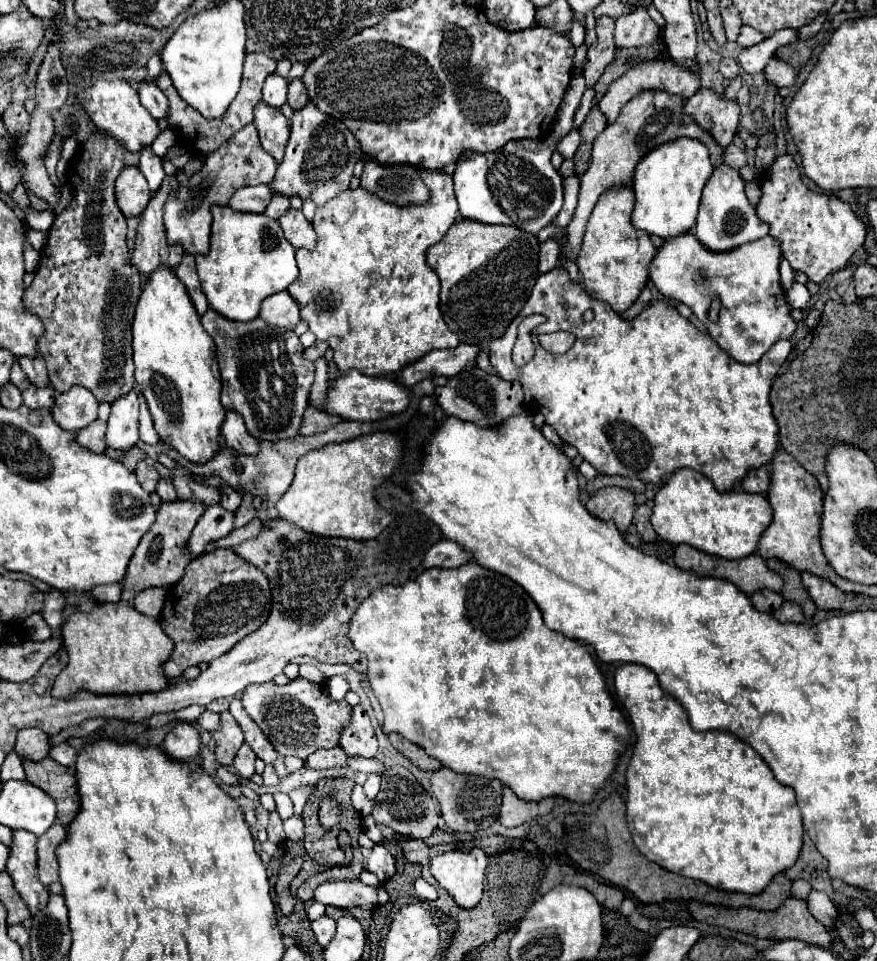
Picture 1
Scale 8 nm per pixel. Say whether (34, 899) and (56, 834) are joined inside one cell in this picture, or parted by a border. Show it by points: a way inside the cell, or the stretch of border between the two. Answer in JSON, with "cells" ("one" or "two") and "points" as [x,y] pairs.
{"cells":"two","points":[[37,837],[38,878],[40,879],[40,882],[42,882],[43,885],[46,885],[48,887]]}

